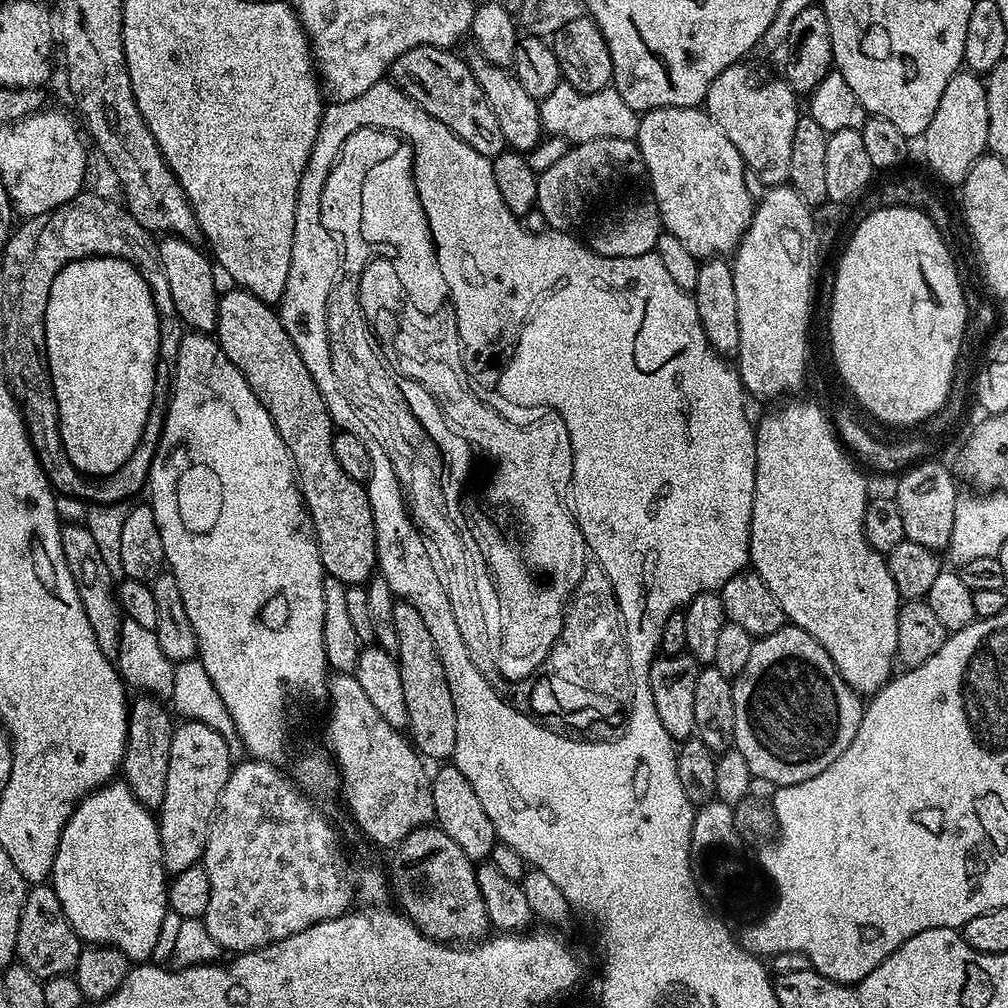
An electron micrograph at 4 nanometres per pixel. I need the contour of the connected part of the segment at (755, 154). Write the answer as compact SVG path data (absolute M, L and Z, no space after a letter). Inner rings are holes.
M741 62L732 64L726 70L715 73L708 84L708 98L706 111L714 122L734 142L734 150L744 160L744 167L753 177L764 183L764 186L784 186L788 184L790 174L790 149L794 143L794 126L798 126L798 118L802 115L802 104L799 104L797 93L790 90L790 86L783 78L776 80L759 80L750 69L747 63Z

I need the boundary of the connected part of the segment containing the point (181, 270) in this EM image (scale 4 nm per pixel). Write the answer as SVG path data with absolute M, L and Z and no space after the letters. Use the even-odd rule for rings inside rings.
M171 234L165 235L159 241L161 266L167 281L170 282L171 297L174 298L174 306L177 307L182 324L189 329L212 334L215 333L218 322L220 296L218 291L216 292L216 280L212 277L213 261L206 255L203 247L196 247L200 246L193 241L183 240L180 236Z

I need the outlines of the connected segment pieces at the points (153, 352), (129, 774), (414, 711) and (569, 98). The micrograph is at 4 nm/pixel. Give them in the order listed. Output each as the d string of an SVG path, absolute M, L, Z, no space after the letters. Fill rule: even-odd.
M110 256L66 265L49 288L44 354L66 456L87 476L114 474L142 438L160 359L158 310L138 269Z
M140 694L131 701L128 710L128 737L126 738L126 750L124 751L124 763L122 765L122 780L128 785L129 790L140 805L149 810L159 810L162 806L162 798L166 798L166 773L170 766L170 742L174 731L173 717L169 709L163 708L157 697Z
M397 602L394 606L394 630L398 634L398 650L394 655L402 674L402 694L406 694L407 735L421 757L429 761L447 761L454 754L456 745L456 711L440 649L436 647L430 630L426 630L422 614L418 614L414 606Z
M561 82L554 92L547 96L540 103L540 121L547 135L558 136L566 139L570 144L585 144L588 141L598 141L602 138L622 138L623 140L633 140L640 129L639 113L622 101L622 96L618 94L615 87L609 86L594 95L584 95L574 90L568 84Z

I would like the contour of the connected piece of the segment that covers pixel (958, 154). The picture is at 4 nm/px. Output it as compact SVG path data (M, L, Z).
M956 71L946 84L938 108L922 135L924 160L929 170L944 184L963 185L974 162L985 155L989 126L990 113L986 110L984 80L974 72Z

